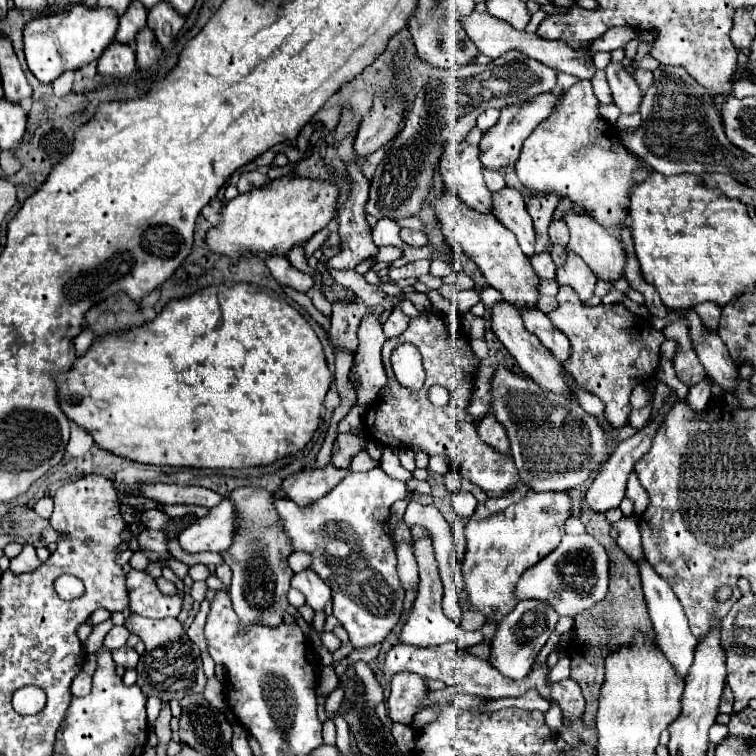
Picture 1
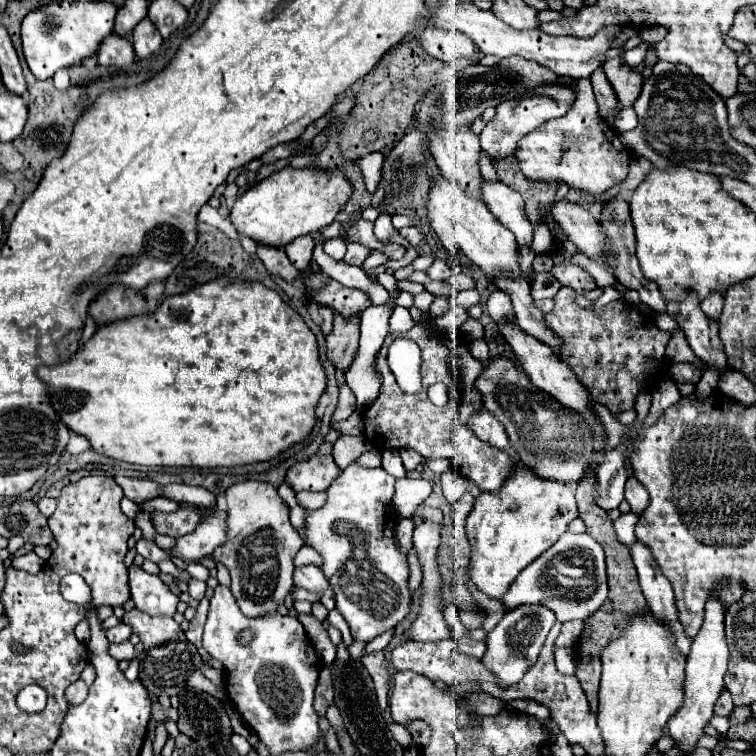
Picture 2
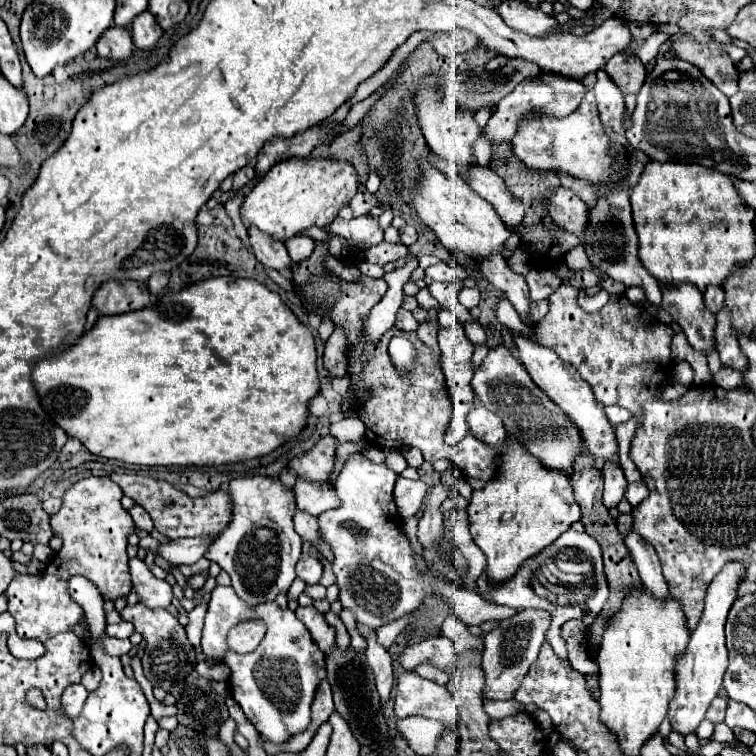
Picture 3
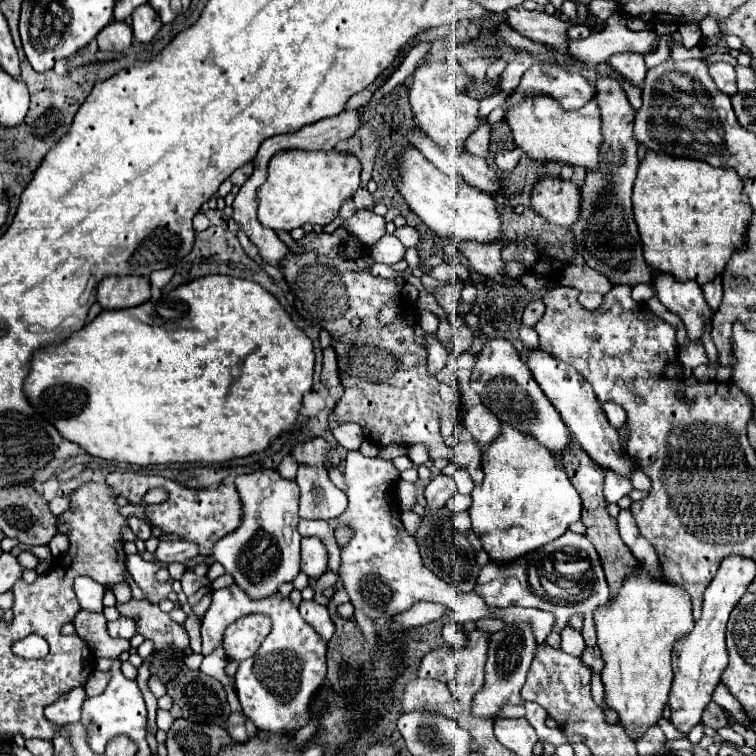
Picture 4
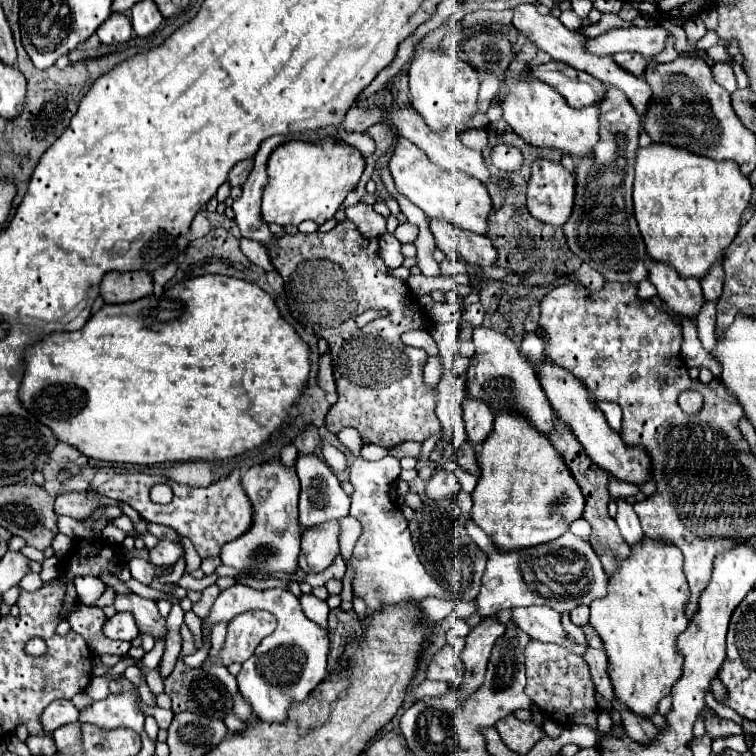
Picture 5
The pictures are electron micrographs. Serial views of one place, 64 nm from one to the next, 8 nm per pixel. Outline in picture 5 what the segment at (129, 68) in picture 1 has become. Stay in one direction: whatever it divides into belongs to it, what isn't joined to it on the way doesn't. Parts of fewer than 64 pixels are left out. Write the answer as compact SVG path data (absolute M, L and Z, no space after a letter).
M110 16L98 30L96 30L100 42L104 46L120 46L126 44L130 40L132 34L132 26L130 20L126 16Z

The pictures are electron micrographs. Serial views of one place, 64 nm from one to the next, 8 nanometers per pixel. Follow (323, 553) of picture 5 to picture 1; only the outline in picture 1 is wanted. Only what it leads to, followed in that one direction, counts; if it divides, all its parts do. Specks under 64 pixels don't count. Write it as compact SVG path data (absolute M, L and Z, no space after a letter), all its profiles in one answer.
M302 570L302 572L294 574L292 586L306 596L306 604L314 612L322 612L326 608L326 604L332 600L330 588L320 580L320 576L314 576L308 570Z

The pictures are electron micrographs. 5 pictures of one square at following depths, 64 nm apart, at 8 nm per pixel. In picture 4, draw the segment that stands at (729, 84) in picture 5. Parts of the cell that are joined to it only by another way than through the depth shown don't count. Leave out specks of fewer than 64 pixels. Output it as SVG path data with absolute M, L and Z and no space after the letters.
M706 62L708 70L710 70L710 76L714 78L714 82L718 84L718 88L722 92L726 92L728 96L736 94L736 70L732 64L726 64L726 62L716 62L716 64L710 64Z

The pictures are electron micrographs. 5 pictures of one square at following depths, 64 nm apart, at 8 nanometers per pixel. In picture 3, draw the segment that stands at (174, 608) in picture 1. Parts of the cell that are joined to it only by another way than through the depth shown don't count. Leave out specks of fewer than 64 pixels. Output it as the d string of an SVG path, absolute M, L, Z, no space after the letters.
M130 560L130 574L132 574L132 588L138 594L138 602L148 606L150 610L168 608L172 604L172 586L166 580L158 580L142 560Z

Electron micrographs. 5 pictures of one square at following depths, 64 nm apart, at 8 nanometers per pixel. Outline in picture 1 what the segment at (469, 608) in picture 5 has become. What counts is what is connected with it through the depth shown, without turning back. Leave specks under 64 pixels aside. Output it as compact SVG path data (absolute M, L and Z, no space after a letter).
M376 466L368 472L350 472L312 508L296 508L296 504L292 504L292 500L286 498L278 498L274 502L280 526L286 532L292 550L310 554L312 564L308 568L316 572L332 588L334 616L348 632L354 650L380 644L402 616L404 590L396 574L396 554L388 538L388 516L390 516L390 506L396 500L404 500L406 496L408 496L406 482L390 478L380 466Z

